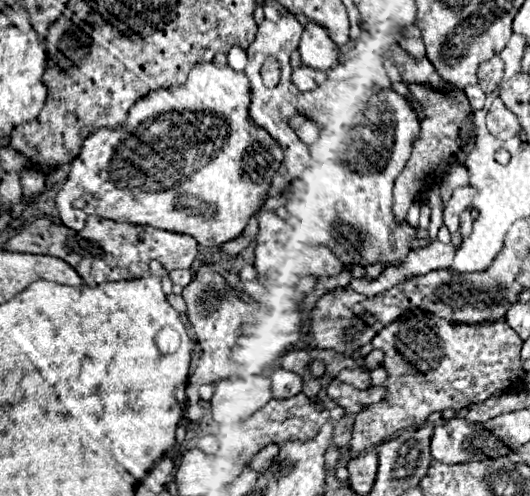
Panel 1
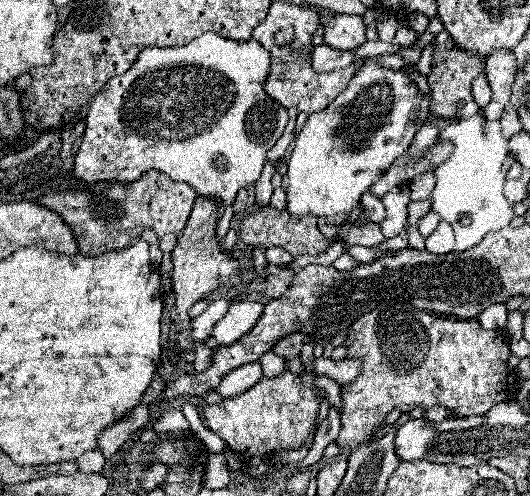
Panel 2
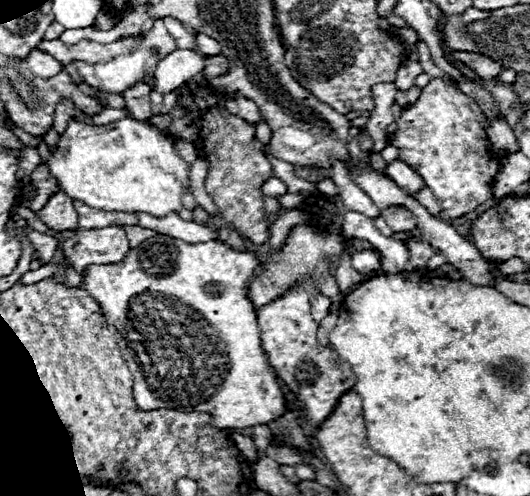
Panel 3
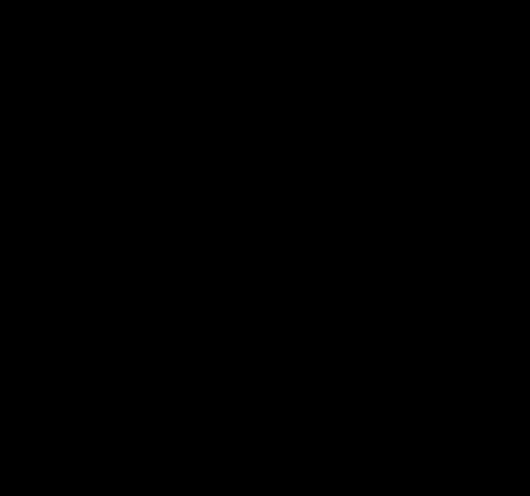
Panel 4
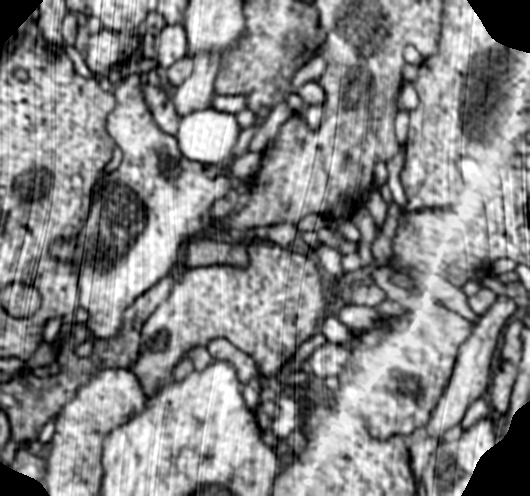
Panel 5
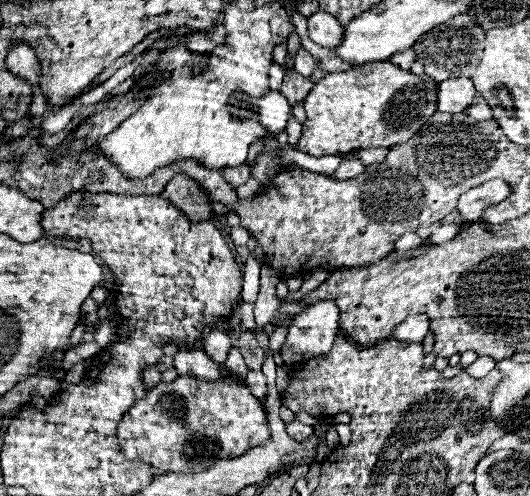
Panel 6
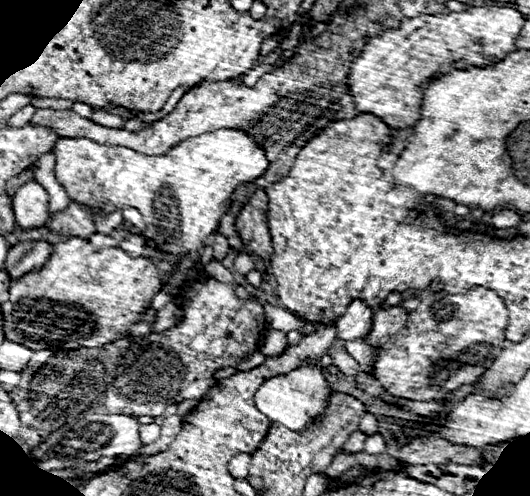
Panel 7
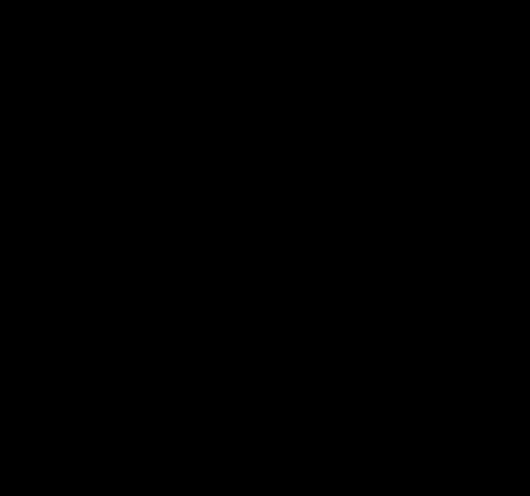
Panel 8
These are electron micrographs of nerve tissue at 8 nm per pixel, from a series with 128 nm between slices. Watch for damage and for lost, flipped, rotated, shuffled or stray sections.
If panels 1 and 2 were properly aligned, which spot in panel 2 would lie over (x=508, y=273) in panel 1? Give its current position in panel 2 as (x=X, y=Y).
(x=489, y=268)

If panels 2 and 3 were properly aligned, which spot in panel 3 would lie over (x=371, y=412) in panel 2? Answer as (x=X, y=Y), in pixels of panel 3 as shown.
(x=397, y=52)

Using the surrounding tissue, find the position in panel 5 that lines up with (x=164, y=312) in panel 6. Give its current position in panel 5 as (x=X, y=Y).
(x=287, y=347)

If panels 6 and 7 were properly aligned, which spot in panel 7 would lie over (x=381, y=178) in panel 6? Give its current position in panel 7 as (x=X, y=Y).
(x=141, y=348)

